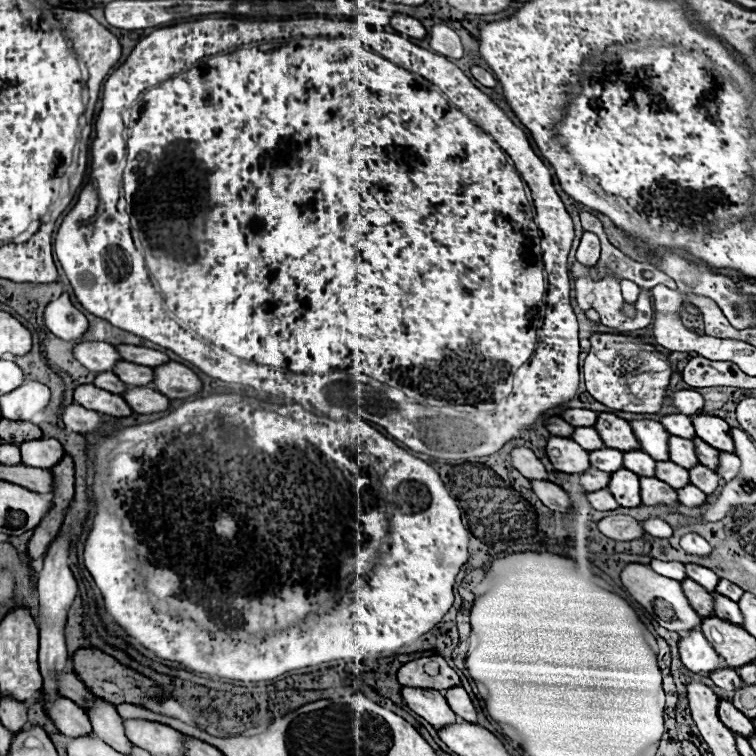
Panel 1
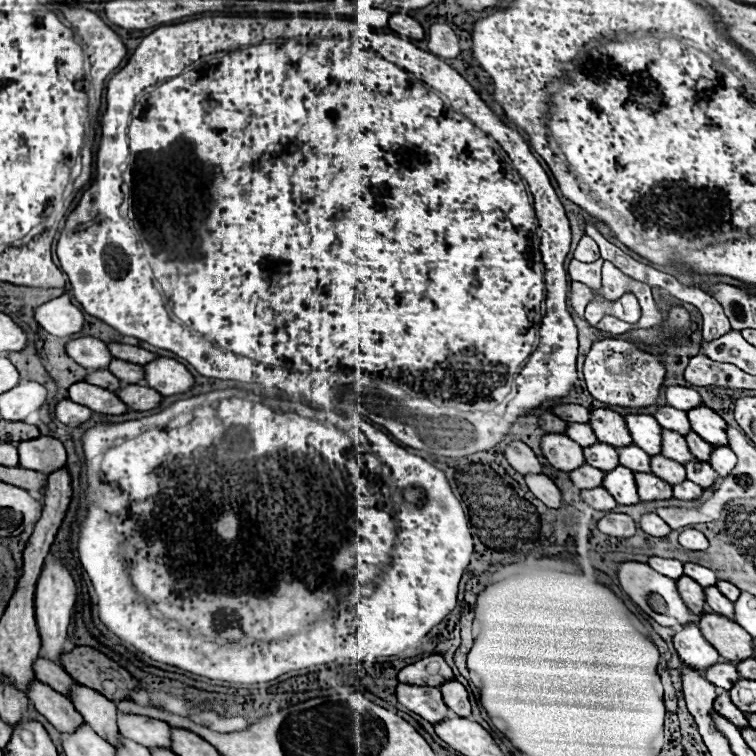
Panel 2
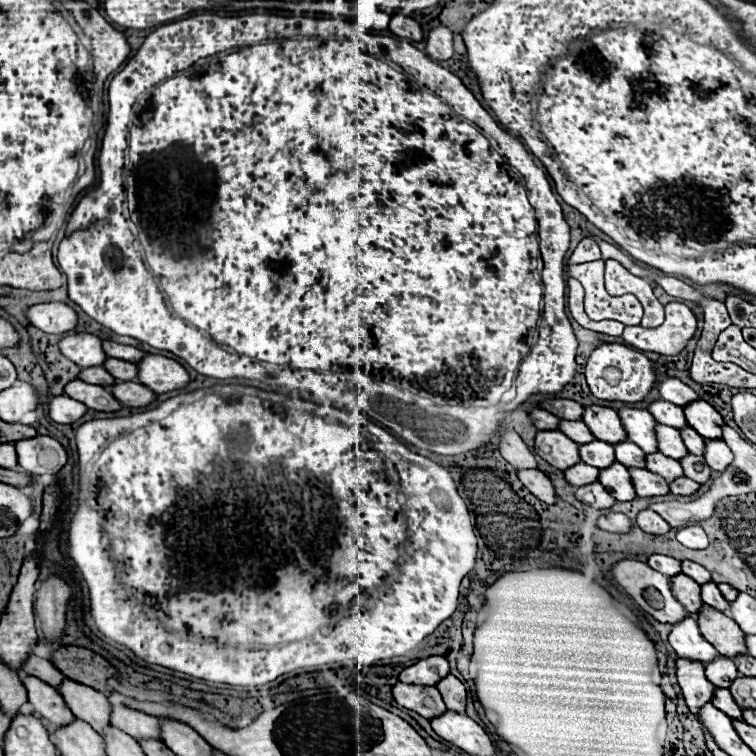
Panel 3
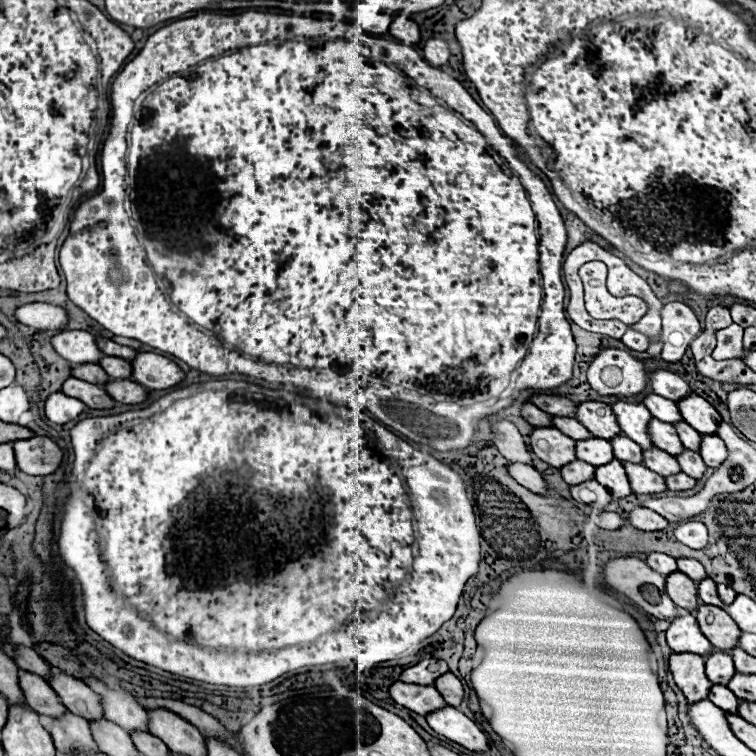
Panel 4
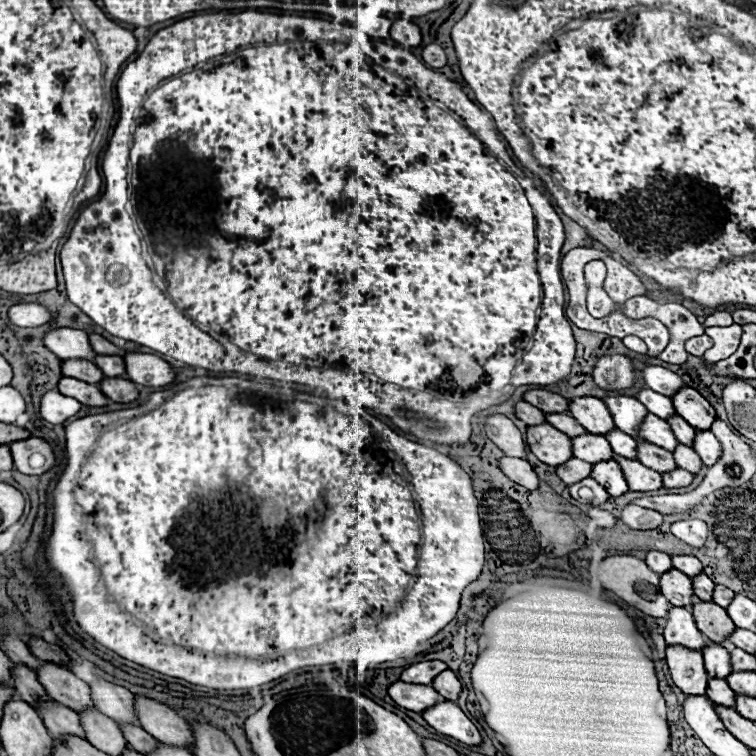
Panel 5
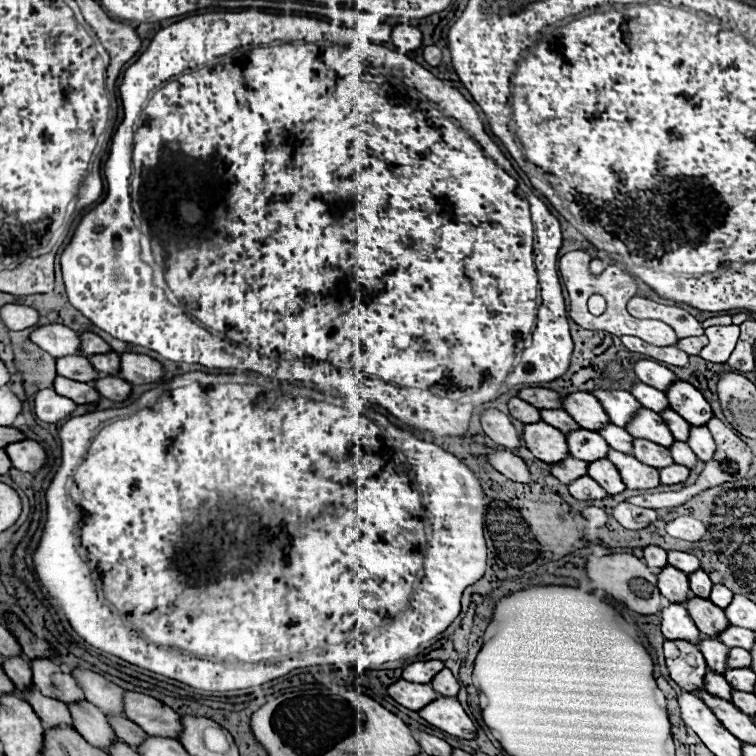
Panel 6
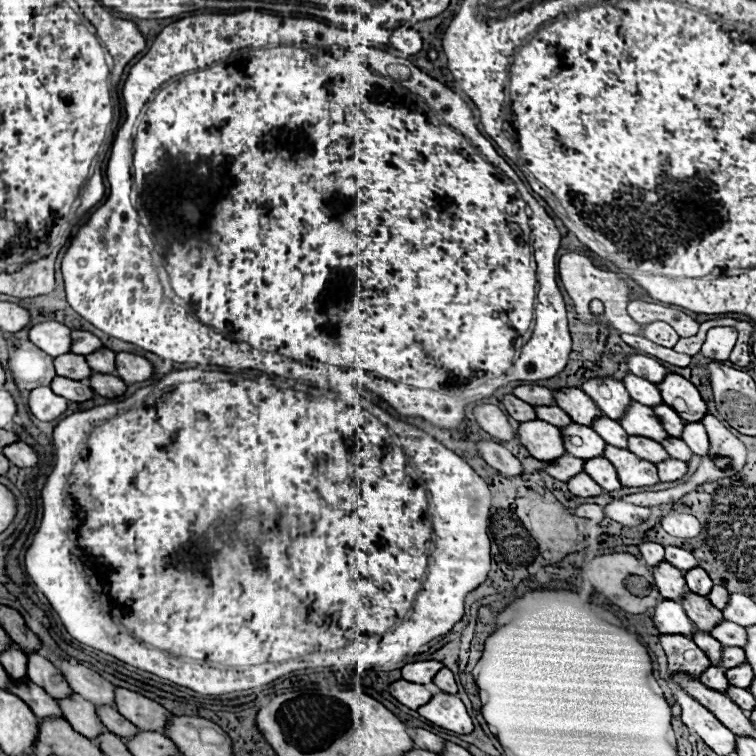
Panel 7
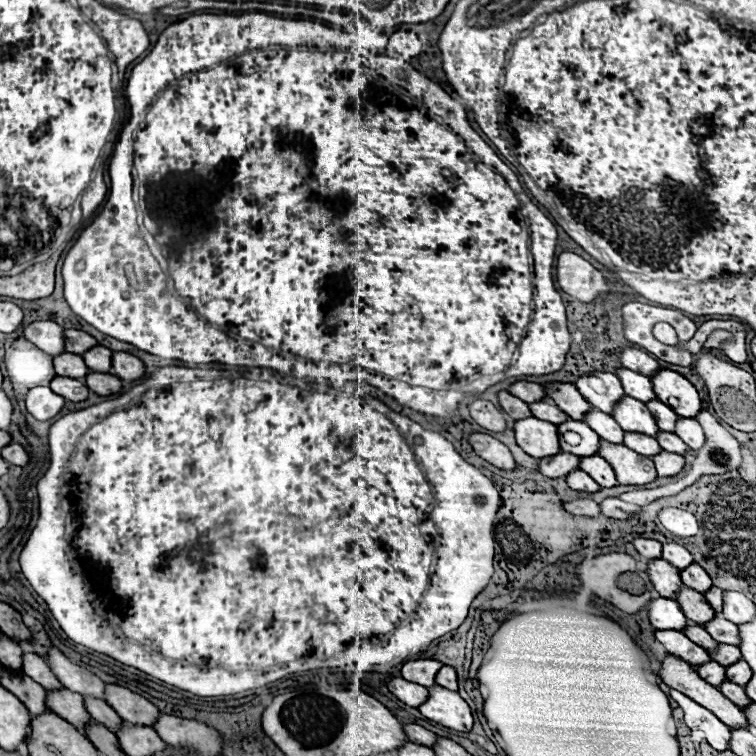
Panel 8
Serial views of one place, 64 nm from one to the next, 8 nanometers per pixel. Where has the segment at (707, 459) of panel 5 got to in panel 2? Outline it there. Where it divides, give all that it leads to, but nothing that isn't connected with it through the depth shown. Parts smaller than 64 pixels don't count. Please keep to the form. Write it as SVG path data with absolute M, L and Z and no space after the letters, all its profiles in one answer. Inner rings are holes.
M726 446L714 448L710 464L712 464L712 468L718 472L718 476L726 478L726 476L734 470L736 462L738 462L738 458L736 458L736 454L734 454L730 448L726 448Z

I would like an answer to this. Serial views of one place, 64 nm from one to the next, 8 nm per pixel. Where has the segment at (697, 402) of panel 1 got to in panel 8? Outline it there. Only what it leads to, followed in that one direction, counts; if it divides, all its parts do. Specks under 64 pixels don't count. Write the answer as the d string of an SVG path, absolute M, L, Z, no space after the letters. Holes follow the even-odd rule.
M626 348L626 350L622 350L620 360L622 360L622 364L628 370L636 370L636 372L640 372L644 376L650 376L650 378L660 370L658 362L650 354L642 352L640 348Z

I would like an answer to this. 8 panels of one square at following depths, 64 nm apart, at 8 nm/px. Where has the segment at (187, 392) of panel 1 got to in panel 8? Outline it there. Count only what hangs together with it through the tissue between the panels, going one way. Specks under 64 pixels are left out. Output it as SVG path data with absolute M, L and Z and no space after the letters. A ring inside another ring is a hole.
M114 352L112 358L112 372L122 378L124 382L132 382L132 380L140 380L144 378L146 370L144 370L144 362L132 354L124 354L124 352Z

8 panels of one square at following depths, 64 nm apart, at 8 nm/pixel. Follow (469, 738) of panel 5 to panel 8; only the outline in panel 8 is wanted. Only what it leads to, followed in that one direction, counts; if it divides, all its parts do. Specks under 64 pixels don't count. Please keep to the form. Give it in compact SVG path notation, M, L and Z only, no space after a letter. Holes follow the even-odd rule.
M434 686L430 690L430 696L424 704L420 704L420 714L428 720L434 720L446 728L458 730L458 732L470 732L472 730L472 712L468 704L460 698L458 692L442 690L440 686Z

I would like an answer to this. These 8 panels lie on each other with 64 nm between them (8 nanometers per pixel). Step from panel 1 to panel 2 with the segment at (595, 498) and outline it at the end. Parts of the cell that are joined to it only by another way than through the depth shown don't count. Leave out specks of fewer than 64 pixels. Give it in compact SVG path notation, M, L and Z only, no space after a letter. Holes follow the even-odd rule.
M602 486L600 488L592 488L592 490L582 490L580 496L582 496L582 500L586 504L590 504L596 510L612 510L612 508L616 508L616 500Z

